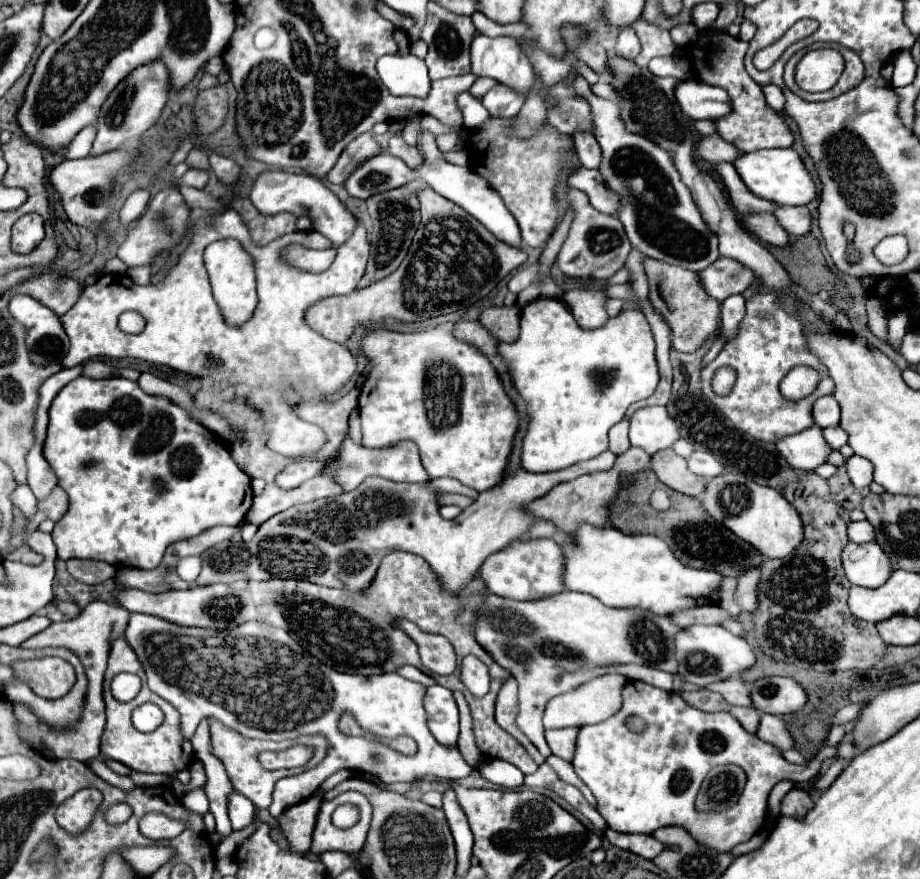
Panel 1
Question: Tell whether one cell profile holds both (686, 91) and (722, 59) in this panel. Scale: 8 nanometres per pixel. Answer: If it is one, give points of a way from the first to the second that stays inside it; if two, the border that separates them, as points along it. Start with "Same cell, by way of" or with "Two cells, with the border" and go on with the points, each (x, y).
Two cells, with the border (694, 77), (706, 82), (708, 85), (724, 88), (729, 93), (732, 106), (731, 113), (727, 114), (724, 118), (719, 118), (715, 123)

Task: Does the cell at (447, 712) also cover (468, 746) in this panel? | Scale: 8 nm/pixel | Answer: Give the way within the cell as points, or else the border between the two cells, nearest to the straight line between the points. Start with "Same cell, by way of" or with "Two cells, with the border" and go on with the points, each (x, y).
Two cells, with the border (454, 692), (454, 697), (457, 706), (459, 707), (460, 714), (460, 734), (458, 737), (458, 743)

